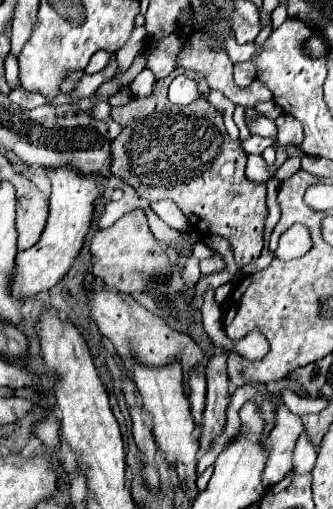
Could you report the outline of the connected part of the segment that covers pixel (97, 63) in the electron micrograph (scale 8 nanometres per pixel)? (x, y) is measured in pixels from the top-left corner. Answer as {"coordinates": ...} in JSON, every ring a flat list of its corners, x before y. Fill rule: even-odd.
{"coordinates":[[97,51,91,57,88,67,84,69,84,73,98,73,98,71,102,71,110,63,110,57,112,57,112,53,108,53,108,51]]}

